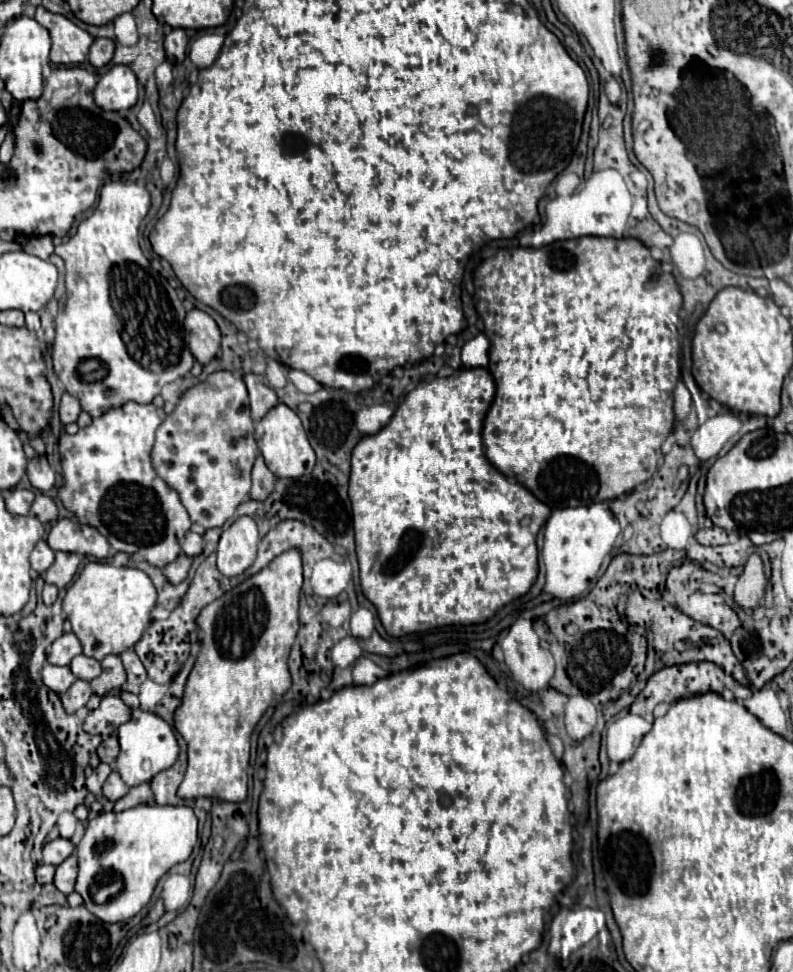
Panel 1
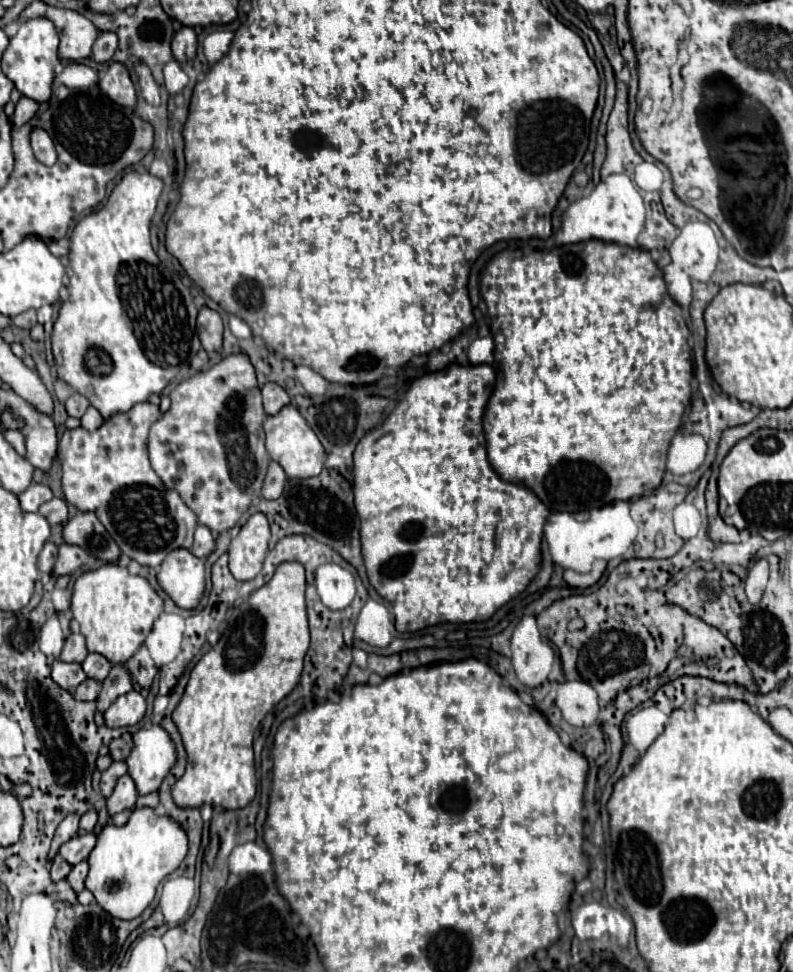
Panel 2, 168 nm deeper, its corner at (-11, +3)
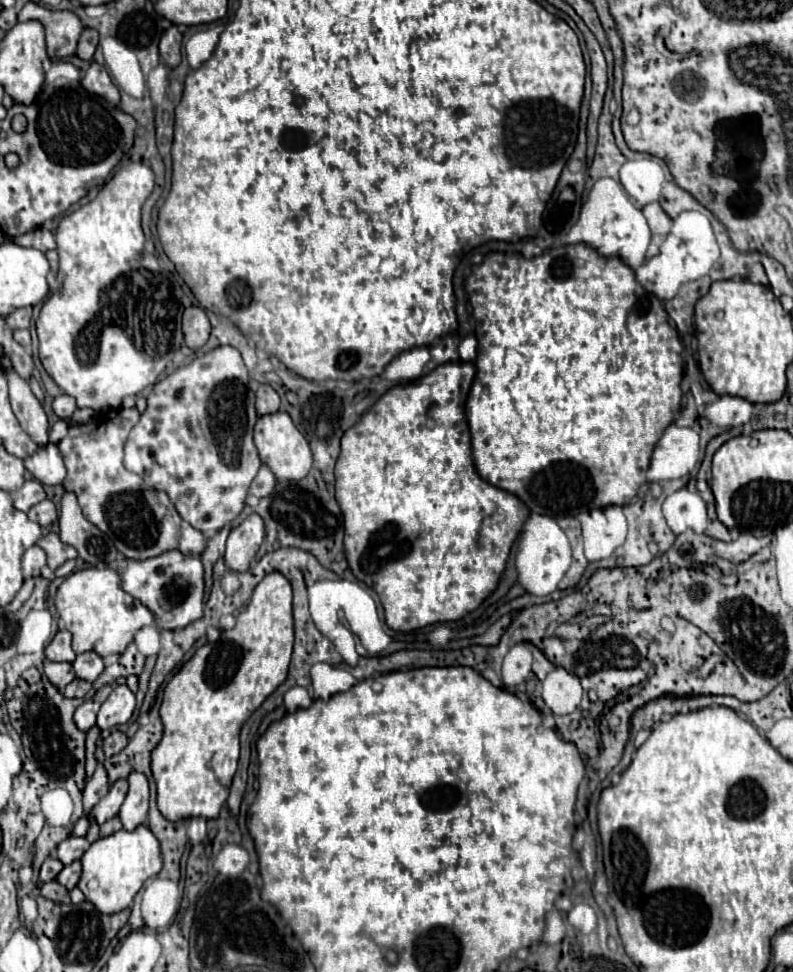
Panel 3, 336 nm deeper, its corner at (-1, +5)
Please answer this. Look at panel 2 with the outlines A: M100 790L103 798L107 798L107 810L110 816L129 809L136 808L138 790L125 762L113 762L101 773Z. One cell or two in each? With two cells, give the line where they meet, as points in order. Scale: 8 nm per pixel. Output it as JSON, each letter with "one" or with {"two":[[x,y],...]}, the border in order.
{"A":{"two":[[127,774],[125,773],[114,784],[112,793],[108,798]]}}

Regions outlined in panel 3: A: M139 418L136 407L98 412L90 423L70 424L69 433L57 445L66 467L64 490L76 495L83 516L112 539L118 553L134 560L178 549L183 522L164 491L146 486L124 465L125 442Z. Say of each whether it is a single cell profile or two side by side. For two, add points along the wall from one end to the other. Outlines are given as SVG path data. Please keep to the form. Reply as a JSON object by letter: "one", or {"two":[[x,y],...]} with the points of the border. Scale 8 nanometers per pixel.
{"A":"one"}

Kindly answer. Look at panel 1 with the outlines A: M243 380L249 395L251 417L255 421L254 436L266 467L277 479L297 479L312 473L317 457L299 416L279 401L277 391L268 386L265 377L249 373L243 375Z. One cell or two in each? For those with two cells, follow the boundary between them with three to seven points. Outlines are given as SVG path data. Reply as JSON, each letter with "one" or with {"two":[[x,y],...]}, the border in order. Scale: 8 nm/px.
{"A":{"two":[[279,403],[276,403],[262,417],[255,421]]}}

